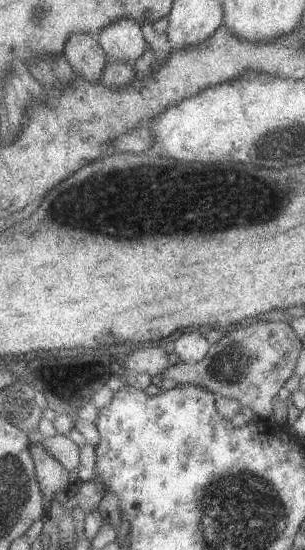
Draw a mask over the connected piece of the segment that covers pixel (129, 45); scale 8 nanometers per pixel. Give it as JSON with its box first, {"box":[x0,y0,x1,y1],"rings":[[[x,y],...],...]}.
{"box":[96,16,150,62],"rings":[[[129,16],[125,20],[113,22],[96,37],[110,54],[111,59],[125,60],[125,62],[139,60],[150,46],[142,23]]]}

